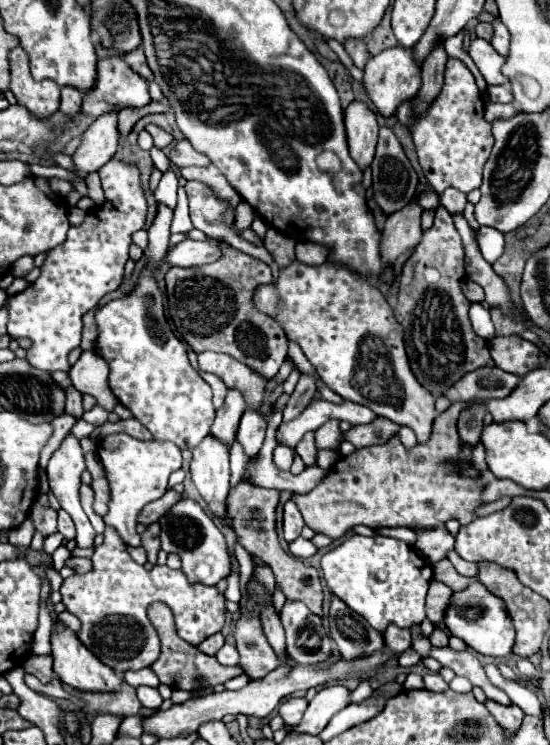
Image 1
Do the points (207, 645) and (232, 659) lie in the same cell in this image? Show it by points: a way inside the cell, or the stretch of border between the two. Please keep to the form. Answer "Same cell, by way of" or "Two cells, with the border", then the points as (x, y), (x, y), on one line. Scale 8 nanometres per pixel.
Two cells, with the border (216, 657), (216, 654), (220, 651), (220, 648), (222, 648), (222, 646), (225, 643)

